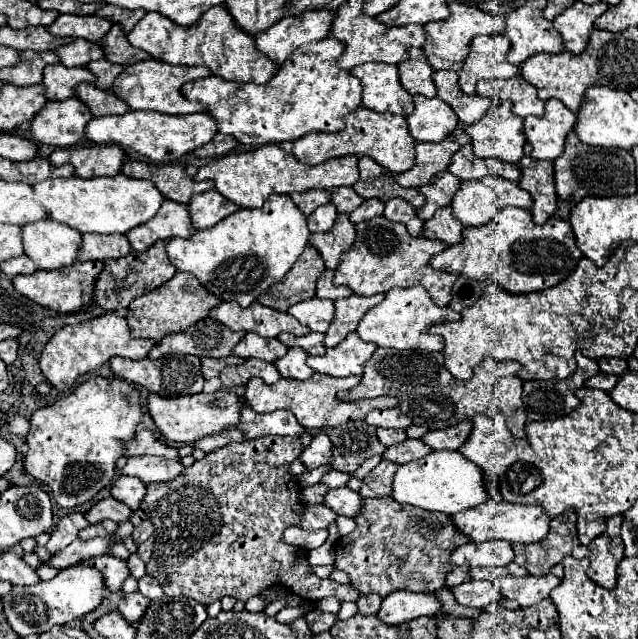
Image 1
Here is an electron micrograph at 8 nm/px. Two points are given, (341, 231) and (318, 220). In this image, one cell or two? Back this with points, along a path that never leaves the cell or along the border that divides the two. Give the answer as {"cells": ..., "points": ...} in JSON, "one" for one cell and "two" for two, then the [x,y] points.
{"cells":"two","points":[[311,233],[322,233],[331,230],[332,226],[334,226],[334,222],[336,222],[336,218],[338,217],[339,213]]}

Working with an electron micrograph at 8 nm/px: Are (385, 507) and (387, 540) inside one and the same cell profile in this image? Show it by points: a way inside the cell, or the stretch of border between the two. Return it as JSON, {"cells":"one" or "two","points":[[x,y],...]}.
{"cells":"one","points":[[399,534],[389,541]]}

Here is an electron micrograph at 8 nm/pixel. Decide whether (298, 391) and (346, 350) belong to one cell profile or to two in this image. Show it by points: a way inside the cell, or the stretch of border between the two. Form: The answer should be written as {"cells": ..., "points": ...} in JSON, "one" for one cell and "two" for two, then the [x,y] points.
{"cells":"two","points":[[315,373],[327,374],[328,376],[335,377],[348,377],[352,375],[361,376]]}

